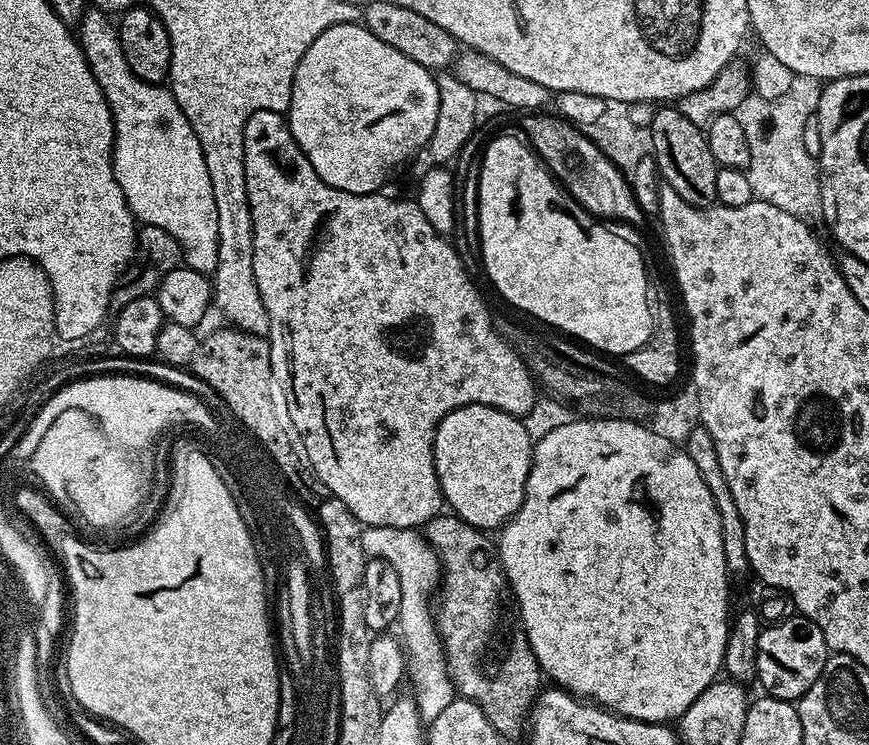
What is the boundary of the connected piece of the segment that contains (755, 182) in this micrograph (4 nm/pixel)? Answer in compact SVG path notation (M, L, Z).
M797 76L786 94L773 100L753 95L743 100L734 113L746 134L746 142L750 142L750 162L746 171L753 197L801 218L821 215L820 166L817 157L806 150L806 142L802 142L802 130L820 105L821 91L821 81Z

